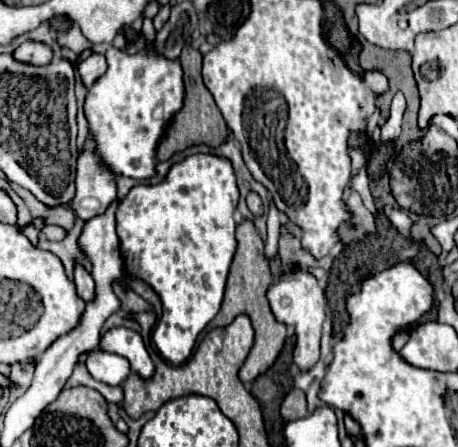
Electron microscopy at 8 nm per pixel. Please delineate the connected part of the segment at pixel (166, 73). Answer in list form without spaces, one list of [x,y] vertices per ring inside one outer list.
[[[144,19],[142,33],[146,45],[134,55],[108,47],[108,69],[96,85],[88,89],[84,103],[100,163],[114,175],[132,177],[136,181],[156,175],[156,145],[184,105],[184,73],[180,69],[180,59],[166,59],[154,51],[156,29],[150,19]]]

